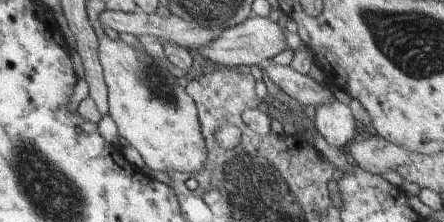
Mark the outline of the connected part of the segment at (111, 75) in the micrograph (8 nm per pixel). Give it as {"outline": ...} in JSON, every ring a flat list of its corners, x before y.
{"outline":[[107,35,106,38,100,38,99,44,99,58,103,66,103,74,105,76,105,83,109,94,109,115,116,123,119,136,126,138,131,146,140,152,146,166,152,168,152,170,166,172,166,174,173,172,198,174,198,172,202,172,204,170,204,164,207,163,209,151,207,148,207,140,203,136,202,126,199,124,198,106,195,104,195,100,192,100,192,97,188,96,187,92,184,92,184,88,182,88,180,84,176,84,177,78,174,78,174,76,170,74,168,64,166,64,166,62,162,62,162,60,158,60,158,58,152,58,152,56,150,56,146,50,142,50,142,48,132,48,132,46,128,46,126,42,122,41,122,39,111,40]]}

